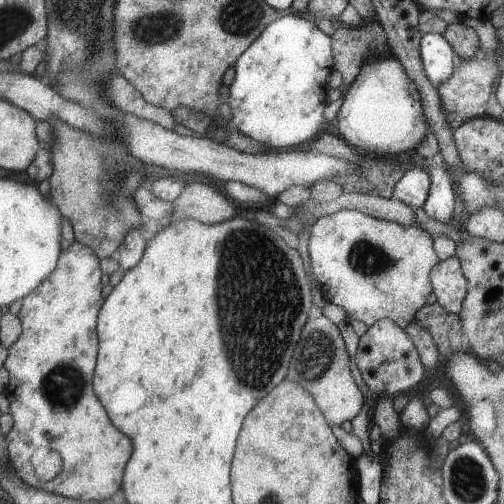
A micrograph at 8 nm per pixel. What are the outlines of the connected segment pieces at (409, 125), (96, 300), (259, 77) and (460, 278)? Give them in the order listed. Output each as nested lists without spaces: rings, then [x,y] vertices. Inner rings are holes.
[[[396,56],[370,58],[353,85],[344,91],[336,132],[350,146],[369,156],[404,158],[417,150],[428,130],[421,101],[416,84],[408,78]]]
[[[77,239],[70,250],[62,250],[62,262],[58,269],[34,294],[30,294],[24,304],[19,318],[22,320],[24,332],[20,340],[10,346],[10,355],[5,368],[10,372],[11,387],[6,392],[11,402],[11,414],[15,424],[8,434],[9,452],[13,464],[32,486],[48,490],[52,494],[66,496],[82,501],[105,501],[122,489],[126,462],[132,456],[132,442],[128,436],[118,430],[112,422],[106,406],[98,398],[94,390],[94,376],[98,366],[100,352],[100,334],[98,334],[98,316],[105,309],[104,270],[101,256]],[[42,440],[50,450],[58,450],[64,458],[64,472],[54,480],[40,480],[36,474],[36,466],[32,462],[34,450],[38,450],[36,442]]]
[[[289,11],[283,18],[270,22],[262,35],[238,58],[238,66],[234,66],[235,77],[230,85],[228,104],[232,118],[229,121],[241,134],[266,144],[269,150],[284,151],[286,149],[303,148],[308,141],[315,141],[314,136],[320,134],[324,124],[324,106],[326,106],[326,84],[328,74],[332,72],[332,48],[330,36],[309,19],[300,17]]]
[[[453,255],[438,262],[432,273],[434,300],[450,314],[460,314],[468,296],[468,277],[465,275],[461,260]]]

